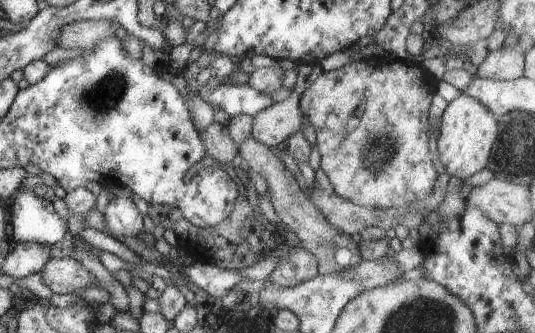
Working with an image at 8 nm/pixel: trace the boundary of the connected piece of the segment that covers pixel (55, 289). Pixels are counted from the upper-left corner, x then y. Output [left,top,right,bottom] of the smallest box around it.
[40,257,97,295]

